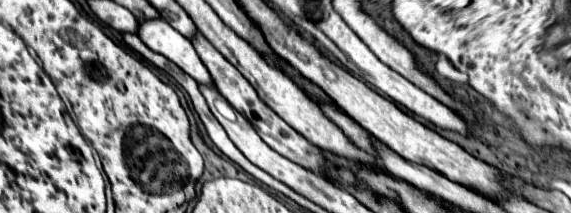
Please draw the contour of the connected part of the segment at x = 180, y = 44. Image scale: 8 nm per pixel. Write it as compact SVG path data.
M165 19L141 21L139 37L151 49L179 65L187 75L191 75L201 85L211 85L211 75L203 69L199 55L191 49L191 41L187 41L181 33L177 33Z

